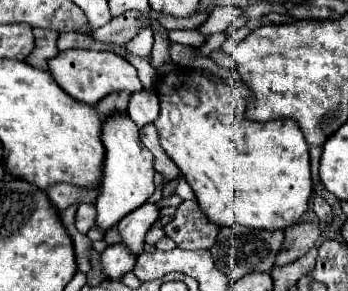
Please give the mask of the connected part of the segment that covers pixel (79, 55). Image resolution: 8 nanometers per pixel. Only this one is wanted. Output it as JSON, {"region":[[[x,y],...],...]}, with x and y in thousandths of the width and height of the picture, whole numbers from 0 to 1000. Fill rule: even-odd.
{"region":[[[195,168],[167,182],[167,196],[144,203],[138,223],[155,278],[213,340],[276,361],[293,333],[322,313],[374,313],[391,320],[408,306],[408,285],[391,258],[391,237],[345,189],[310,175],[236,175],[236,168]]]}

